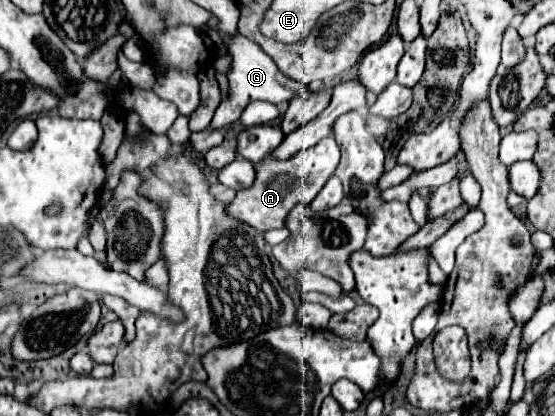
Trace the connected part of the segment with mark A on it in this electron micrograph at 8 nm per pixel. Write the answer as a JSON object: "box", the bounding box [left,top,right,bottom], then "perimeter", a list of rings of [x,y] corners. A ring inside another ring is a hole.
{"box":[225,136,339,232],"perimeter":[[[333,136],[323,138],[315,146],[297,152],[289,160],[275,160],[269,156],[265,162],[255,166],[255,172],[257,172],[255,184],[249,190],[237,192],[235,200],[225,210],[231,218],[257,228],[259,232],[283,228],[285,216],[289,214],[289,210],[297,202],[311,204],[311,200],[319,194],[323,184],[335,174],[337,162],[339,162],[339,146]]]}

